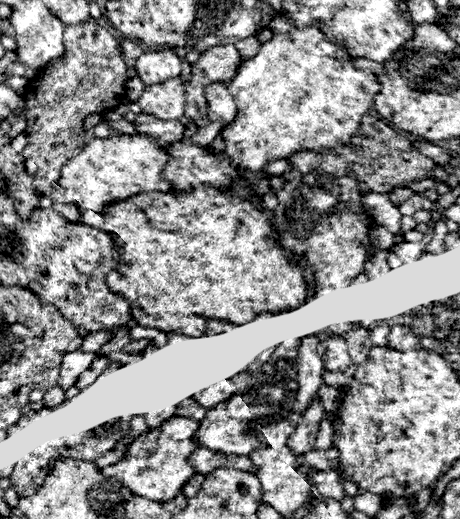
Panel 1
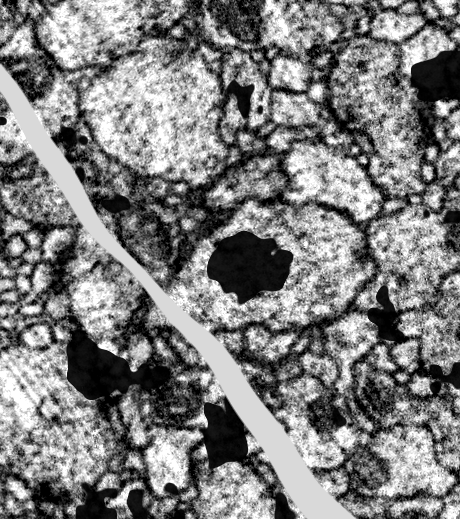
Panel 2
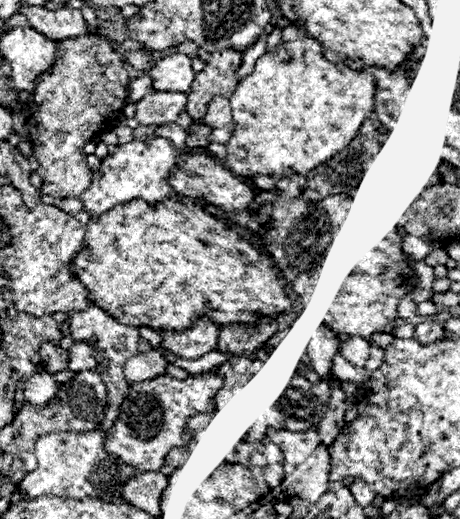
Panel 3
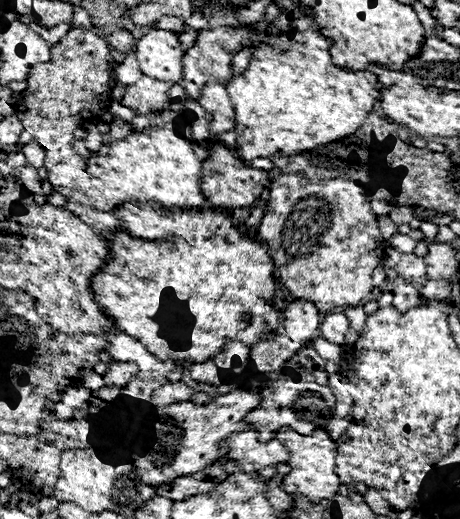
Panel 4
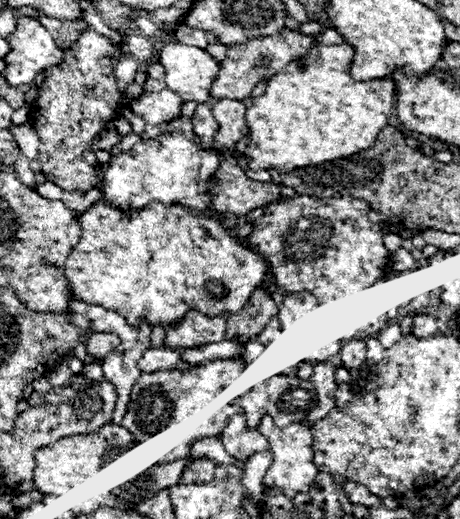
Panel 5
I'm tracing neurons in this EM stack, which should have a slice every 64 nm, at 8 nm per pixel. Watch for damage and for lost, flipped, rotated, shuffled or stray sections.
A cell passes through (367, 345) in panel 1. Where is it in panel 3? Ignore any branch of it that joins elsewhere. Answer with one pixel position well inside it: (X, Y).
(377, 355)

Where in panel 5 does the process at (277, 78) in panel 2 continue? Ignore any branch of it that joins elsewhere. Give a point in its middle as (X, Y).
(190, 70)

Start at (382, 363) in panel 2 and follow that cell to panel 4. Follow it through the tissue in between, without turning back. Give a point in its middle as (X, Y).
(119, 373)

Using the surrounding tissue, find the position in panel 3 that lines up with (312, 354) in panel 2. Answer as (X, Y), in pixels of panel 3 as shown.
(149, 358)

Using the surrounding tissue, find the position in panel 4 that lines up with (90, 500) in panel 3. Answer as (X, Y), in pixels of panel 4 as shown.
(106, 514)

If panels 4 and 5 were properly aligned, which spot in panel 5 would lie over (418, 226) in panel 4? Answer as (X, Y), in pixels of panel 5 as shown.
(425, 246)

